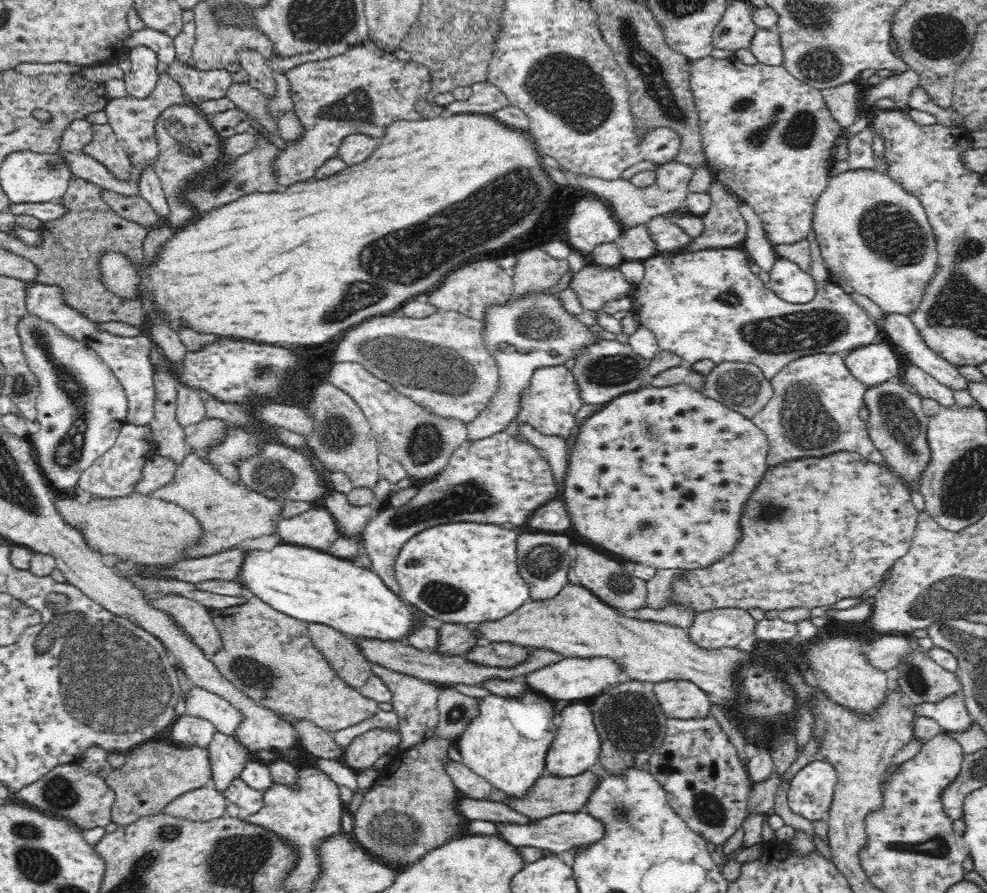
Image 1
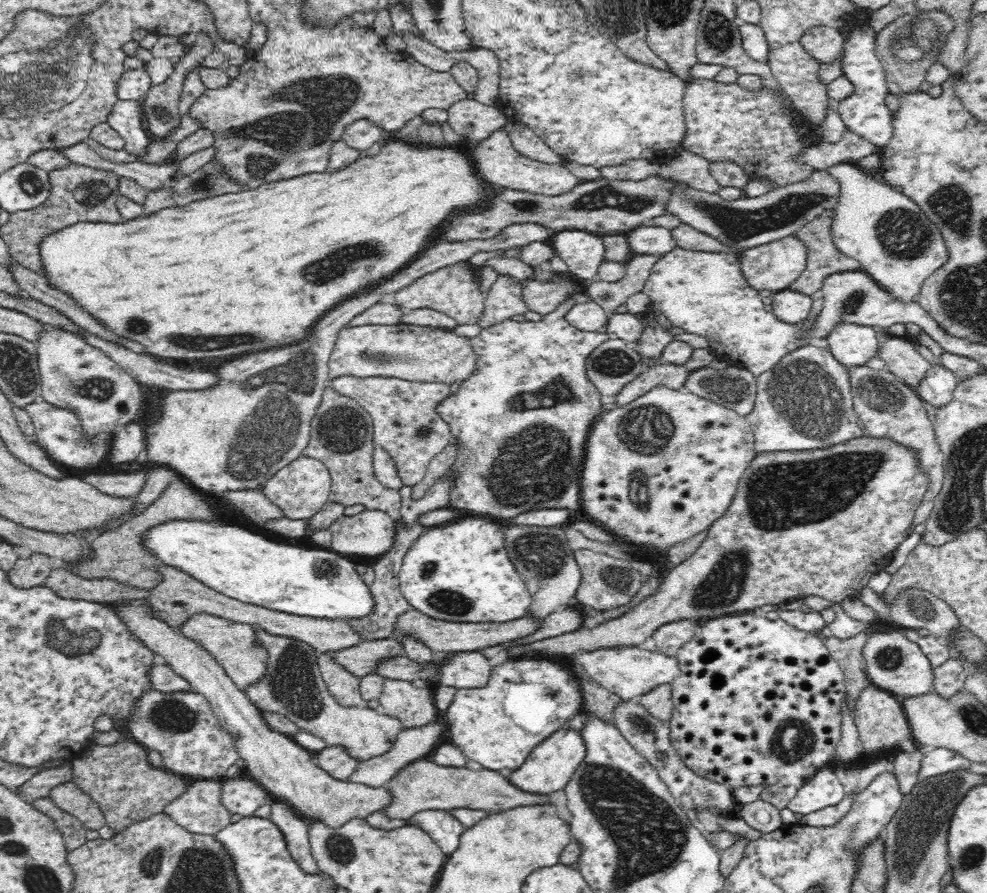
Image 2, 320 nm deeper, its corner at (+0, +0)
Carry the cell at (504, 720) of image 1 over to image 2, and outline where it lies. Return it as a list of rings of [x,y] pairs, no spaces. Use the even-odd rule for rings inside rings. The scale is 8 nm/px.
[[[508,657],[505,662],[498,663],[490,668],[490,678],[488,678],[488,684],[484,684],[484,686],[480,686],[480,688],[456,689],[454,697],[446,711],[446,718],[448,718],[448,721],[445,723],[445,728],[447,728],[450,736],[450,742],[464,753],[464,756],[467,757],[470,764],[474,764],[474,762],[476,762],[477,767],[482,764],[482,766],[488,770],[505,773],[516,771],[520,768],[520,765],[527,760],[528,754],[530,754],[531,750],[535,746],[538,746],[542,740],[546,740],[546,738],[548,738],[548,736],[550,736],[553,732],[556,732],[566,726],[571,720],[570,716],[574,716],[574,714],[578,714],[582,711],[585,711],[583,706],[583,694],[581,693],[578,680],[572,671],[564,668],[564,666],[562,666],[562,664],[558,661],[554,661],[546,657]]]

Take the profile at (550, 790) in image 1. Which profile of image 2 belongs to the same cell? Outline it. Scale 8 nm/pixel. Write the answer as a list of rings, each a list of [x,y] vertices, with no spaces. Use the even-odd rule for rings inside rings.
[[[423,759],[416,760],[403,768],[384,786],[391,793],[392,803],[384,806],[382,816],[390,820],[411,818],[425,810],[444,811],[450,808],[498,813],[511,808],[544,805],[548,796],[521,792],[509,782],[505,773],[488,770],[481,766],[440,766]]]

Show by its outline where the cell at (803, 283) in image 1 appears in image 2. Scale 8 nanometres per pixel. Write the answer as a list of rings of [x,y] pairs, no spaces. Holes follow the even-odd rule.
[[[789,289],[774,293],[772,300],[775,318],[793,326],[794,324],[802,325],[808,318],[813,306],[811,296],[805,296]]]

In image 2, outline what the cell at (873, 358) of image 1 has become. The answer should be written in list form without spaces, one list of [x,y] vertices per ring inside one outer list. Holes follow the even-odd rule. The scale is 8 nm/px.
[[[839,323],[826,334],[833,357],[846,367],[862,366],[875,359],[879,350],[879,340],[871,327]]]

